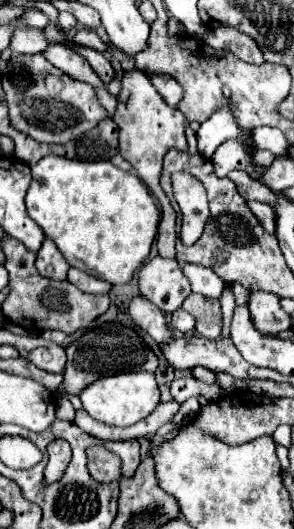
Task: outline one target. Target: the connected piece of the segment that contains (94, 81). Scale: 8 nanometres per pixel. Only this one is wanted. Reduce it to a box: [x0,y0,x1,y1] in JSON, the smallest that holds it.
[42,45,102,87]

